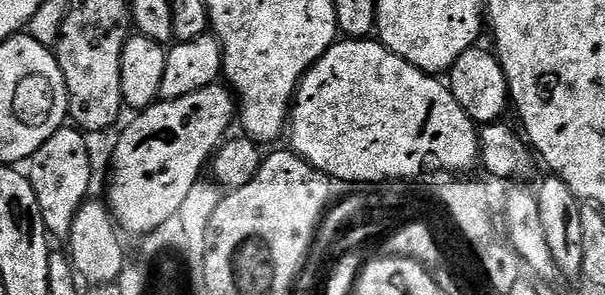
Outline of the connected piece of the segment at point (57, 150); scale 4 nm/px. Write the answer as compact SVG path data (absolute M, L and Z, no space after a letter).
M62 126L51 139L47 139L39 151L30 158L27 176L35 191L36 203L43 217L46 232L52 238L66 240L74 225L78 209L88 198L88 191L93 177L91 155L87 147L86 136L75 127Z

